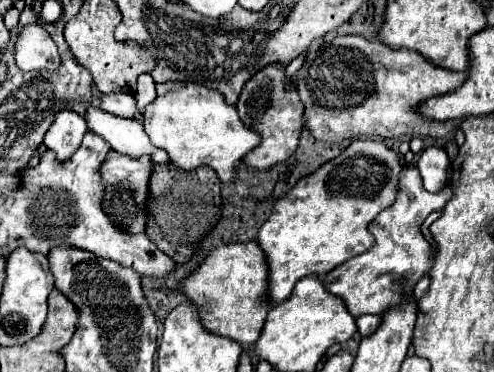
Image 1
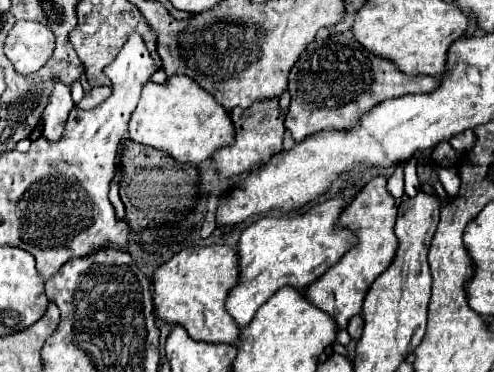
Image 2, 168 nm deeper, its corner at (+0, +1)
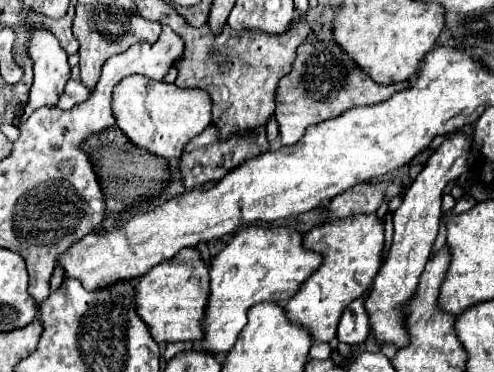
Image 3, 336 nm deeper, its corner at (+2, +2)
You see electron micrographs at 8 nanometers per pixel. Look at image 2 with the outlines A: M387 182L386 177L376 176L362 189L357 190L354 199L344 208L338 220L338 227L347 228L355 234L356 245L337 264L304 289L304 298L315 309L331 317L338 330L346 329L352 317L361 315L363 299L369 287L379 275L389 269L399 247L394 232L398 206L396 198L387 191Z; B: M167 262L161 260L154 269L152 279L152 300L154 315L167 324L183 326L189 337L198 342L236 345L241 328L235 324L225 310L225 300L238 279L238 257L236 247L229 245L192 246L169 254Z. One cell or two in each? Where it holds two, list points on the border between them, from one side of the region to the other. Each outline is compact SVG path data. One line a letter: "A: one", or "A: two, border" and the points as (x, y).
A: one
B: one

